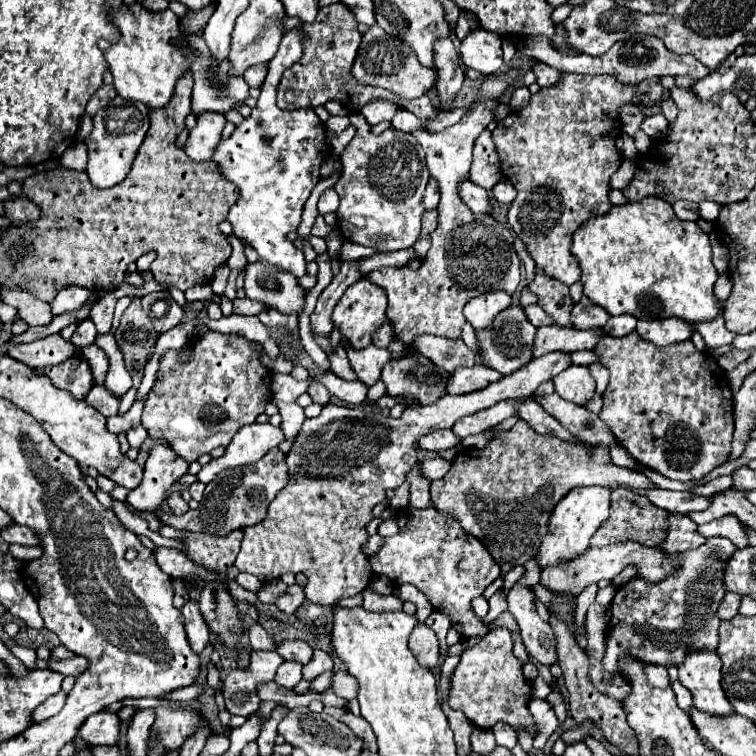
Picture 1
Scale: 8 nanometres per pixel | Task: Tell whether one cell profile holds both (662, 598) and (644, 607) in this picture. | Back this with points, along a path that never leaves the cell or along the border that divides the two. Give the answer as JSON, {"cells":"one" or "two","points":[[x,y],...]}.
{"cells":"one","points":[[652,598],[648,606]]}

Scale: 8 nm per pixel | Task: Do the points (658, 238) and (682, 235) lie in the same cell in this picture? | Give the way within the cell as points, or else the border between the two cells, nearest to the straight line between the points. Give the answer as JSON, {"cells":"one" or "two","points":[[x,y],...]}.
{"cells":"one","points":[[671,236]]}

